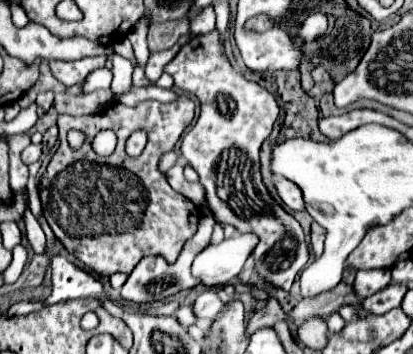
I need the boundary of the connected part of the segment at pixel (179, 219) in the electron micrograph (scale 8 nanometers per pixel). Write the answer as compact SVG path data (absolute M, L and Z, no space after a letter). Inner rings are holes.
M181 96L173 104L145 100L137 106L125 106L113 102L99 114L59 116L61 144L43 174L43 180L55 176L57 184L57 192L55 186L47 186L49 198L55 198L55 236L65 244L67 252L99 276L111 276L115 272L129 274L141 258L155 254L167 258L167 262L175 262L183 244L197 232L197 206L175 192L167 176L159 170L161 156L173 150L191 124L193 110L193 100ZM71 128L81 128L89 138L99 130L113 130L117 134L117 148L111 156L97 156L89 142L81 150L71 150L67 144L67 132ZM135 130L147 132L147 143L137 158L131 158L125 152L125 142Z

